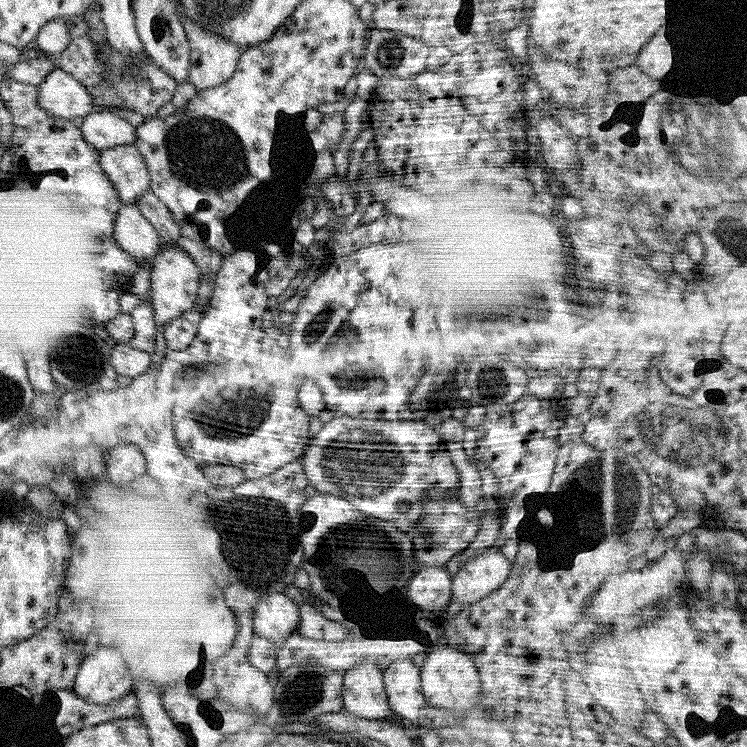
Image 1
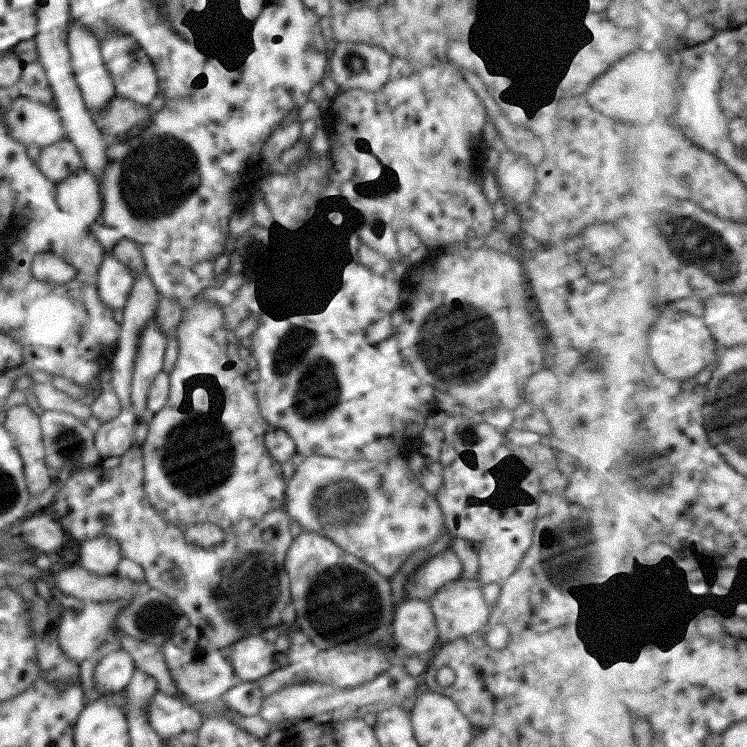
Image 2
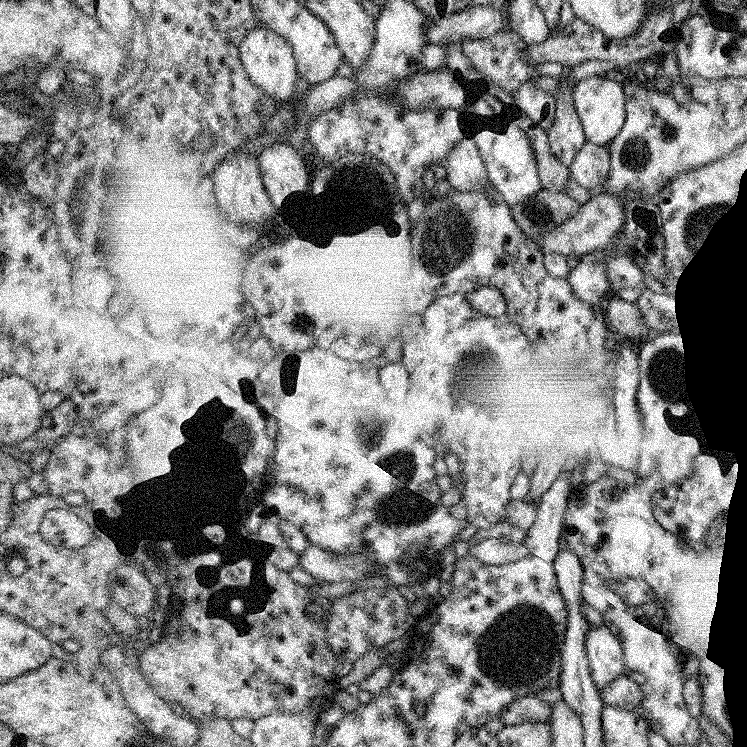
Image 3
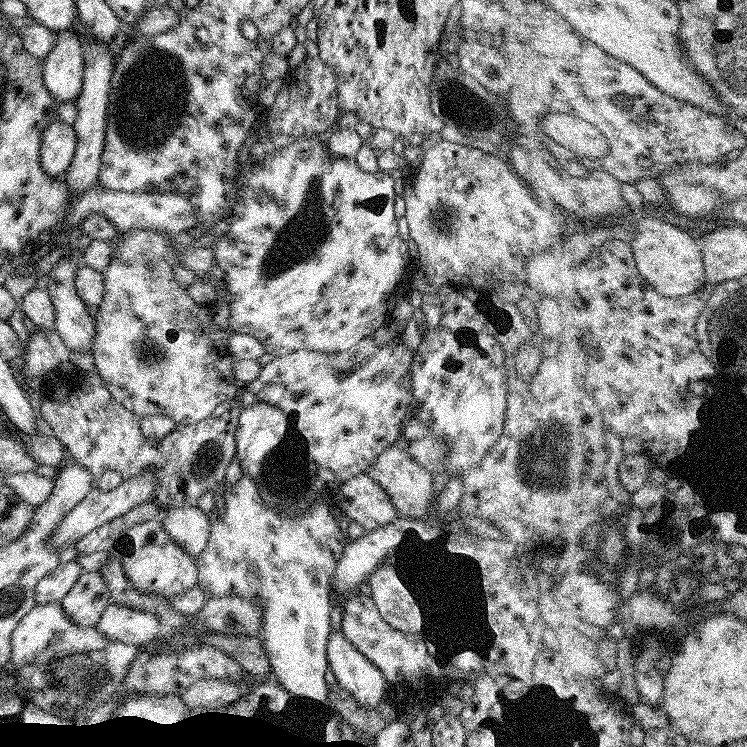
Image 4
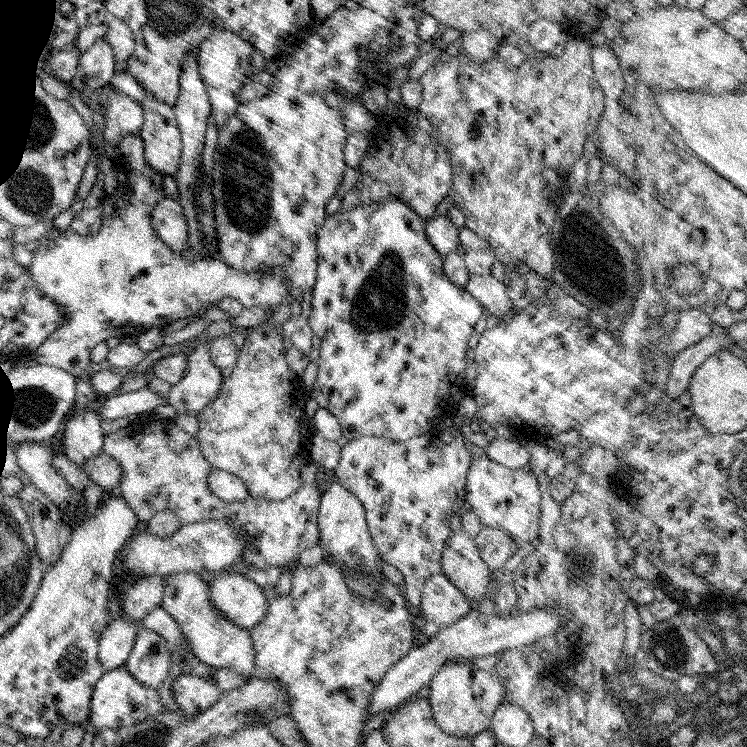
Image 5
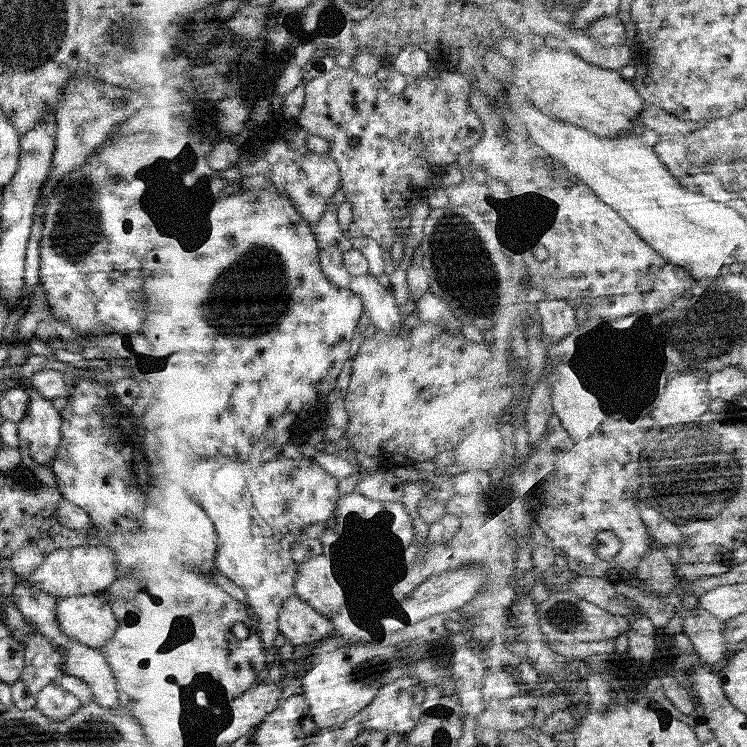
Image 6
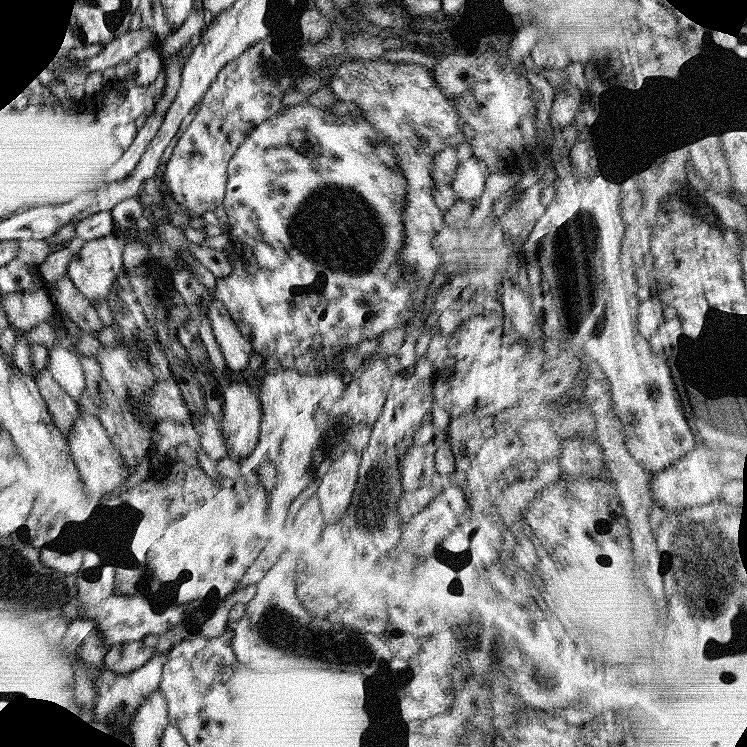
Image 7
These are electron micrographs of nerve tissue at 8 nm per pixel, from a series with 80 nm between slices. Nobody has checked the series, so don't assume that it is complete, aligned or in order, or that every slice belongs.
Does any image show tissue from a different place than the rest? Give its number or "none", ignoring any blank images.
none

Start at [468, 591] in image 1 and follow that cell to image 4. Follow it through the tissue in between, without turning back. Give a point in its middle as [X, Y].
[407, 485]

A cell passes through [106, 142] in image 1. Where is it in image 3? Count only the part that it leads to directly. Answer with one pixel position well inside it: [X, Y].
[624, 691]

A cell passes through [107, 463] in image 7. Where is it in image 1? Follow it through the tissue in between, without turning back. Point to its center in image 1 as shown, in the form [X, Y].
[275, 617]

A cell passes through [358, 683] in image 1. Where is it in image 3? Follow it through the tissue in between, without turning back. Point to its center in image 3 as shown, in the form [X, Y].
[333, 3]

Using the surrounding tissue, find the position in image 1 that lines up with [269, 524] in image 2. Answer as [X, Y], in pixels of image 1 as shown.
[282, 471]

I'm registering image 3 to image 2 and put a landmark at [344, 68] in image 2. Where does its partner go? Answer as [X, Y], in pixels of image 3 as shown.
[305, 736]

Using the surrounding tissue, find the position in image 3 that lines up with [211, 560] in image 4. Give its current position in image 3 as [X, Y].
[460, 143]

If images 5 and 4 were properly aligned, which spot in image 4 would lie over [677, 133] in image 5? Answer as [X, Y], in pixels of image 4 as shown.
[553, 11]

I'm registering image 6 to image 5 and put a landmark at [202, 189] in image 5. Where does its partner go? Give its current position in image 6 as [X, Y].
[29, 212]

